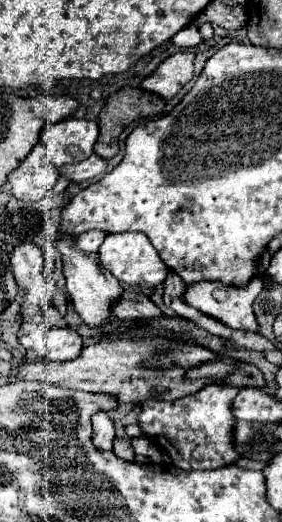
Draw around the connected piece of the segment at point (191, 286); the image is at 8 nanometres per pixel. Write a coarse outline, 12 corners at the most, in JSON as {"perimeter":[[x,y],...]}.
{"perimeter":[[188,283],[184,301],[230,329],[260,333],[248,285]]}

